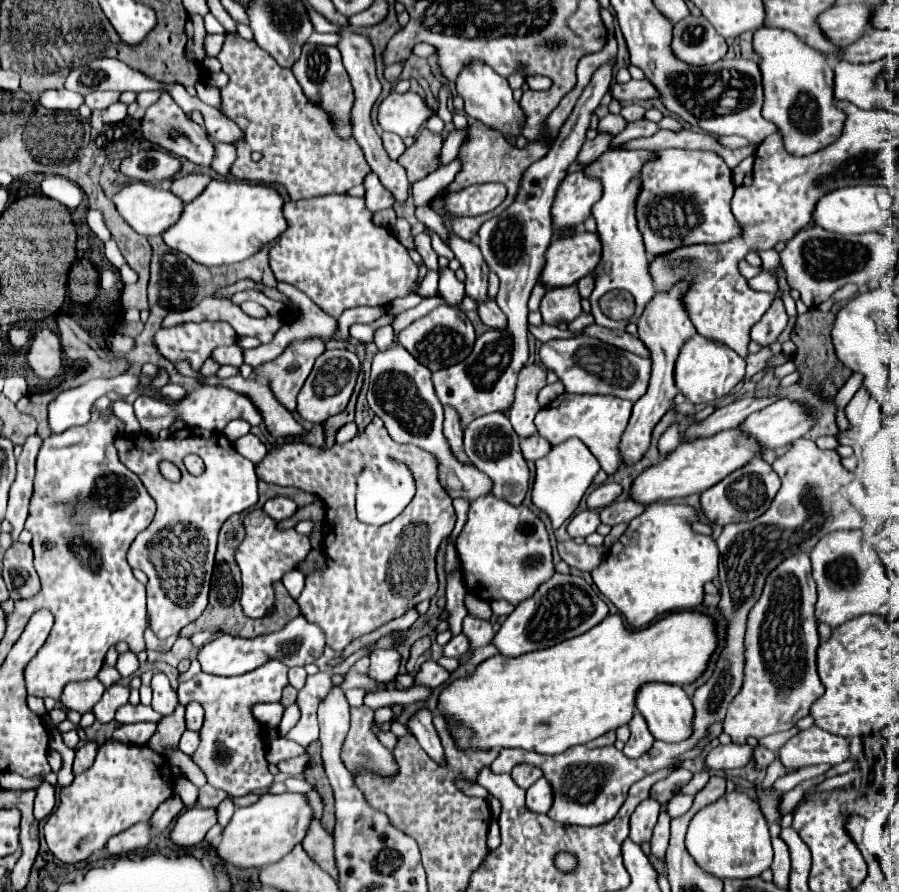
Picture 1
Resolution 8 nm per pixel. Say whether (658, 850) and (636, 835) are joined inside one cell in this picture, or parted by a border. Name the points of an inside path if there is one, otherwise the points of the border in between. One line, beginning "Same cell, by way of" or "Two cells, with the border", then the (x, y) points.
Two cells, with the border (650, 841), (658, 817), (662, 812), (662, 803)

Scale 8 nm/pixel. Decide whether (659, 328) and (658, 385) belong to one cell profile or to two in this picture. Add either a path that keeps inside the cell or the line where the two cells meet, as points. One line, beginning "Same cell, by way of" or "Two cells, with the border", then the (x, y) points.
Same cell, by way of (658, 359)

